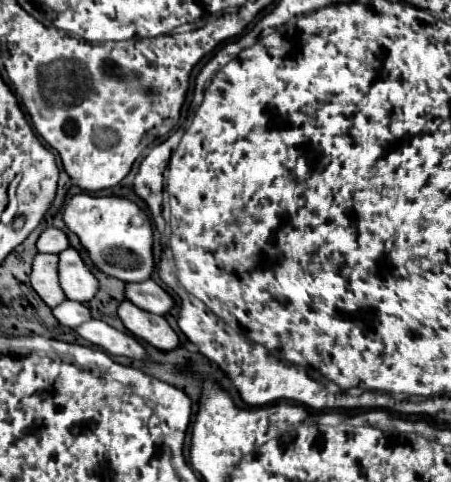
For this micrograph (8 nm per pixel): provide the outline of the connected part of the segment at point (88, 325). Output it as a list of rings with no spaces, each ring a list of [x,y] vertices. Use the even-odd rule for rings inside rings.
[[[91,318],[89,322],[83,322],[81,326],[77,326],[75,332],[83,340],[87,340],[87,342],[99,346],[99,348],[103,348],[109,354],[129,356],[129,358],[141,358],[141,360],[147,358],[145,356],[145,348],[131,334],[119,332],[119,330],[111,328],[109,324],[105,324],[103,320]]]

